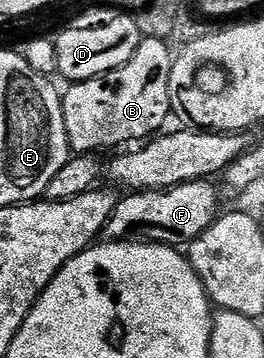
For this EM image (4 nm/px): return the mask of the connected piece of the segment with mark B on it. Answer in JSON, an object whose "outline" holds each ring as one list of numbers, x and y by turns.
{"outline":[[145,37,131,61,119,65,119,69,66,86,61,108,70,152,85,157,104,147,121,149,124,143,136,144,156,136,162,130,160,127,171,119,173,106,169,90,174,58,170,44,164,39]]}

